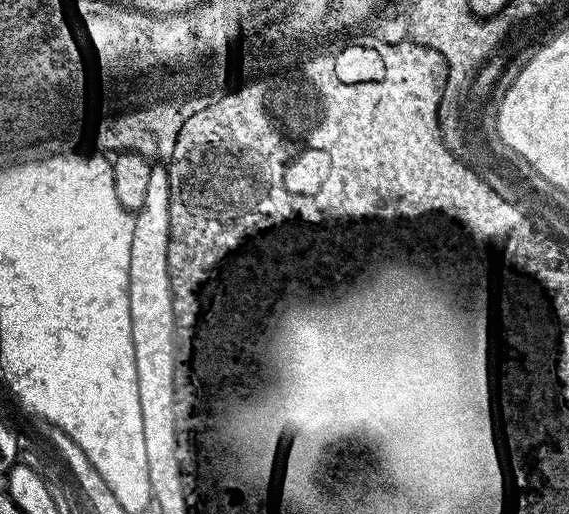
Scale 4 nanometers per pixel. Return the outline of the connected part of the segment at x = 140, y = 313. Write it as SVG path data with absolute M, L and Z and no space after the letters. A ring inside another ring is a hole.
M152 165L145 204L134 211L133 248L129 252L129 312L139 382L175 382L175 317L167 271L169 248L169 176L166 165Z

